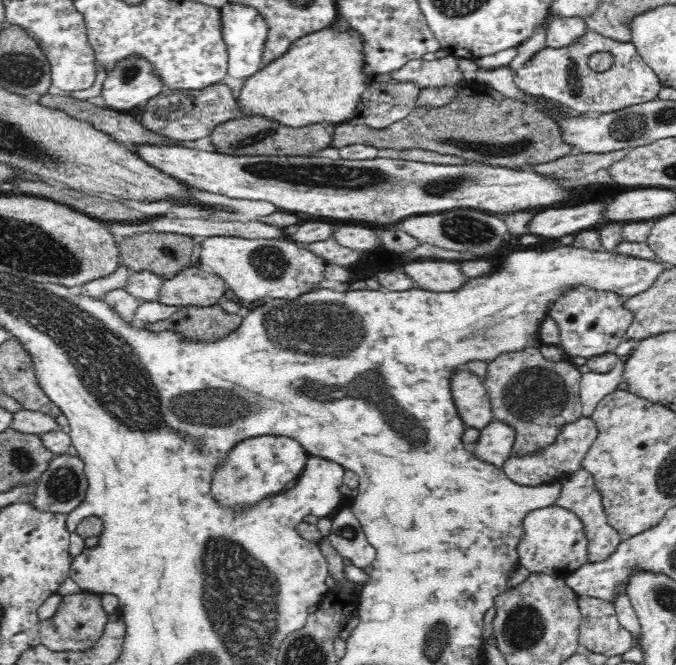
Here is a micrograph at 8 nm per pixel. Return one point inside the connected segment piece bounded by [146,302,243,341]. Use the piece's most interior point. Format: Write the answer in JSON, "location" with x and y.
{"location":[194,322]}

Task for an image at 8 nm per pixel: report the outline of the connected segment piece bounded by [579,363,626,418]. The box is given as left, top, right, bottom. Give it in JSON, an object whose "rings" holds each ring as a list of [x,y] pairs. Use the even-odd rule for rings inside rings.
{"rings":[[[618,363],[610,372],[604,374],[588,372],[582,375],[579,402],[584,417],[591,418],[602,398],[606,398],[608,394],[620,390],[620,384],[624,384],[625,371],[625,363]]]}

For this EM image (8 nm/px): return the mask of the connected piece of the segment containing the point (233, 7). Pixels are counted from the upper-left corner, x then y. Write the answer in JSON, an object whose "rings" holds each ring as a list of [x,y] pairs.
{"rings":[[[228,2],[222,6],[222,37],[228,45],[228,68],[227,74],[232,78],[250,78],[259,70],[264,68],[262,64],[262,47],[266,38],[266,23],[253,8],[242,6],[241,4],[231,4]]]}

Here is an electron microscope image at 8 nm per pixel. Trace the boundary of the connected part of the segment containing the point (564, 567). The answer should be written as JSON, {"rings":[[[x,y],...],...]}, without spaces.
{"rings":[[[558,504],[532,510],[524,518],[526,534],[518,544],[520,566],[532,573],[543,573],[565,579],[587,564],[587,539],[582,533],[580,519],[571,511]]]}

